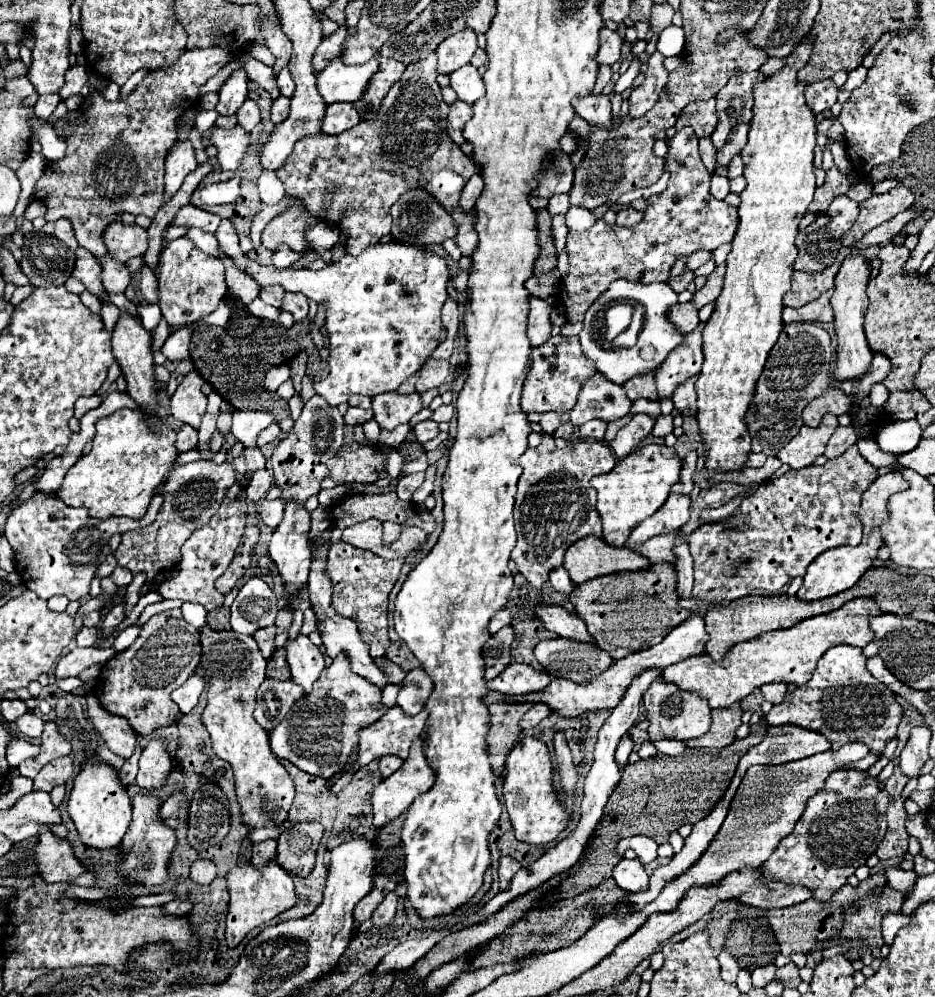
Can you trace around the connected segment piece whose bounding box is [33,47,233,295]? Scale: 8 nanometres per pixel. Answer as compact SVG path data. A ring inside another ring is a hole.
M207 47L207 49L201 49L201 51L185 51L173 65L169 65L169 69L157 69L157 73L149 73L125 99L119 97L117 101L107 101L99 91L91 91L91 93L87 95L87 99L85 99L85 105L87 105L87 107L79 107L79 109L77 109L77 115L75 115L71 121L67 121L67 117L61 117L61 119L53 125L59 137L63 137L63 133L65 133L65 129L69 127L69 123L75 125L75 133L63 137L63 141L65 141L65 145L67 145L67 153L65 153L63 159L57 159L57 161L49 161L49 163L47 163L47 169L43 171L41 179L35 183L33 199L35 199L35 201L41 201L41 203L47 207L47 211L45 211L45 221L57 221L57 219L61 219L61 217L65 217L65 219L71 221L71 225L73 225L73 229L75 229L75 239L77 239L77 243L79 243L81 247L85 247L87 251L91 251L91 253L103 263L103 287L105 287L107 293L113 293L113 295L125 293L125 289L127 289L127 285L129 285L129 271L125 269L123 263L109 259L109 255L107 255L107 251L105 251L105 245L103 245L103 241L101 241L103 229L106 229L107 225L114 222L114 215L115 213L119 213L119 211L145 213L147 217L153 219L155 213L165 205L165 191L163 191L163 189L165 189L165 183L163 183L163 175L165 175L165 155L167 155L169 147L177 141L177 131L175 131L175 129L177 129L177 119L179 119L179 115L191 105L191 101L197 101L197 99L199 99L199 87L201 87L203 83L207 83L213 75L217 75L217 73L219 73L227 63L231 63L231 61L233 61L233 53L227 51L227 49L221 49L221 47Z

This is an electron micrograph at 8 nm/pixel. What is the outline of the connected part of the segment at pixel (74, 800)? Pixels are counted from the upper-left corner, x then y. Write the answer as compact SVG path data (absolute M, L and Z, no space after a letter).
M91 757L83 763L79 775L73 781L73 789L67 801L67 811L79 831L79 839L87 847L93 847L93 849L117 847L129 827L131 799L125 787L121 785L117 773L119 773L117 769L105 765L101 759Z

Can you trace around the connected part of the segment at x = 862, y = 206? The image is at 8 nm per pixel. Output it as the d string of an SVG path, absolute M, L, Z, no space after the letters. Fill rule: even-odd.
M901 183L897 187L893 187L889 193L871 195L869 199L859 203L859 217L853 223L853 227L849 229L849 233L845 233L845 237L841 237L841 243L843 245L857 243L865 233L875 229L883 221L889 221L897 213L909 209L913 201L915 201L915 195Z

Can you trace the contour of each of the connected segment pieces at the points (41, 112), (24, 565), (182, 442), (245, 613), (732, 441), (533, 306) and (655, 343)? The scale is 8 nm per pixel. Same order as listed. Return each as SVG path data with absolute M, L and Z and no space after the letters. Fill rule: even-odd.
M51 93L51 95L39 95L39 99L37 99L37 103L35 103L35 115L37 117L41 117L41 119L49 119L49 115L53 113L53 109L57 107L57 103L61 101L61 97L59 97L59 93Z
M35 493L29 501L15 507L5 523L5 535L15 551L15 571L27 589L35 591L41 599L65 595L71 601L77 601L89 593L89 583L95 575L95 569L105 561L109 553L111 535L151 525L161 505L163 497L155 495L143 519L135 521L125 517L111 517L97 521L95 517L89 517L85 507L73 509L67 507L59 497L41 497Z
M183 425L177 433L177 441L175 441L175 449L181 451L189 451L197 447L197 429L193 429L191 425Z
M249 577L231 605L231 629L253 635L277 617L277 597L261 577Z
M807 37L797 45L797 49L787 57L787 65L771 75L769 79L755 85L755 105L753 119L749 129L749 141L741 151L745 171L743 177L747 181L745 191L741 193L739 205L739 227L733 239L733 249L727 255L727 271L725 271L725 287L721 295L715 299L715 309L705 323L703 329L703 369L695 383L697 391L697 425L701 443L705 445L705 469L711 471L741 471L747 467L751 455L751 437L745 425L745 413L749 409L749 401L753 401L757 379L763 373L765 361L777 337L781 335L783 321L783 295L789 291L789 281L793 273L793 261L797 257L795 237L799 233L797 225L805 215L809 203L815 193L815 175L813 175L813 149L815 149L815 115L807 107L803 89L805 85L795 81L797 71L807 63L811 53L811 41Z
M529 297L529 323L527 323L527 337L533 347L543 345L551 337L551 303L539 299L539 297Z
M617 279L611 283L611 287L591 305L591 309L585 313L585 321L583 321L583 331L579 333L579 341L583 347L583 353L597 365L597 369L607 375L609 381L623 385L627 379L637 377L637 375L645 375L657 369L657 365L673 351L677 349L683 341L683 335L677 331L677 327L669 321L669 309L677 303L677 293L667 285L667 283L653 283L653 285L641 285L641 283L633 283L633 281L625 281L625 279ZM621 299L631 299L637 301L645 307L645 321L643 321L643 329L639 333L637 345L635 347L617 347L617 349L605 349L599 345L599 341L593 337L593 317L597 317L597 305L611 305L615 301Z

